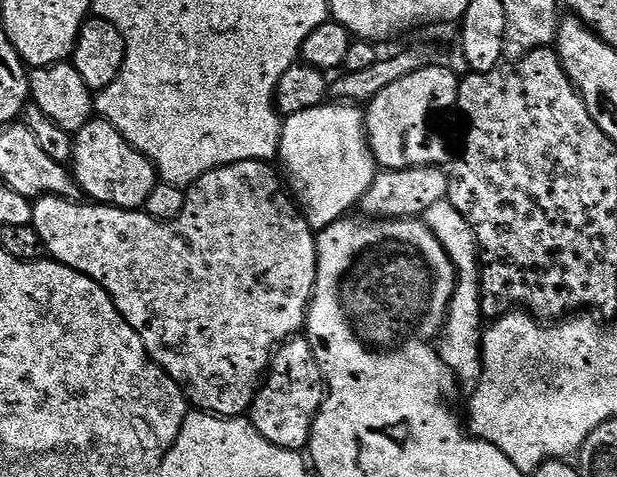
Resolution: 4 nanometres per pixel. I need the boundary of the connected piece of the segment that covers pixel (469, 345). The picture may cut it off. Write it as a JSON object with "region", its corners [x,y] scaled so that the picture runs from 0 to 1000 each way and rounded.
{"region":[[[726,419],[703,428],[692,436],[686,451],[692,478],[718,512],[724,537],[733,545],[734,560],[741,566],[742,585],[750,593],[750,604],[734,614],[728,639],[728,660],[721,667],[721,690],[712,711],[712,740],[715,761],[723,778],[742,784],[750,799],[760,805],[771,803],[780,782],[780,704],[783,698],[783,660],[780,656],[780,562],[776,556],[776,526],[773,497],[757,470],[750,444],[737,436]]]}

